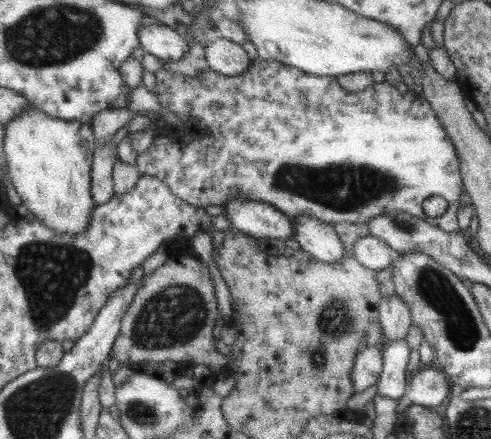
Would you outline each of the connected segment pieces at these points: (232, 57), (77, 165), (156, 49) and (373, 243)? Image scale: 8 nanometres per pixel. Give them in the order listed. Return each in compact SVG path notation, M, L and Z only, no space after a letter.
M225 38L204 42L210 69L226 76L242 74L253 63L241 44Z
M34 106L28 107L5 125L3 149L7 167L15 189L22 200L22 205L36 216L44 226L62 234L80 234L84 232L92 209L96 208L91 193L91 170L96 147L94 133L90 124L78 121L62 121L51 117Z
M142 22L137 33L143 50L164 62L180 60L189 51L189 41L161 22Z
M364 236L354 245L353 257L365 268L376 272L389 268L396 258L393 249L376 236Z

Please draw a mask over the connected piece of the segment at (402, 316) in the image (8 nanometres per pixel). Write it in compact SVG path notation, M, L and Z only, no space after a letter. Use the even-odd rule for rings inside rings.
M394 294L384 297L378 310L382 334L391 341L405 340L413 325L408 306Z

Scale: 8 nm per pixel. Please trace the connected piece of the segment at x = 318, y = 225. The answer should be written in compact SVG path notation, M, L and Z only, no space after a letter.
M296 216L293 220L294 239L300 243L300 249L311 257L330 264L348 256L334 225L312 216Z

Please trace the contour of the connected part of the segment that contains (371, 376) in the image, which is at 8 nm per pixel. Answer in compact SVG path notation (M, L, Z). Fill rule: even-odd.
M368 347L356 357L351 370L351 381L355 392L362 392L377 383L383 369L383 354L380 348Z

